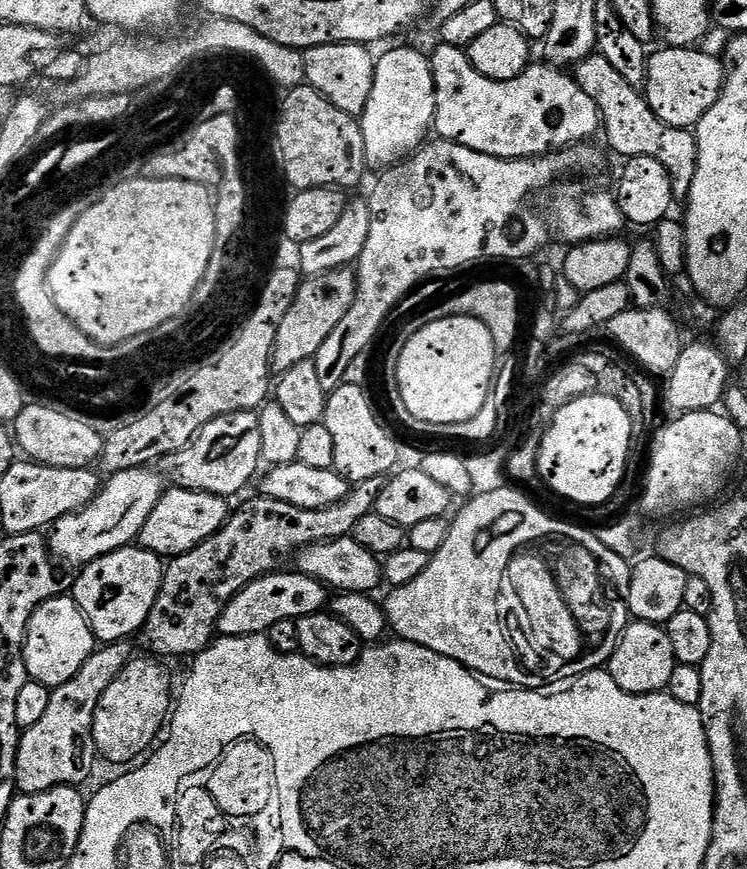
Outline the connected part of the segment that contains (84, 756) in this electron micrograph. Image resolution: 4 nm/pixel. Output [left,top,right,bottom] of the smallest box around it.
[16,642,133,793]

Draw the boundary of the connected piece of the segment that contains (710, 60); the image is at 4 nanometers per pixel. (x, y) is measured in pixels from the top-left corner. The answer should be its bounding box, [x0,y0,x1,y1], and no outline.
[643,47,724,129]

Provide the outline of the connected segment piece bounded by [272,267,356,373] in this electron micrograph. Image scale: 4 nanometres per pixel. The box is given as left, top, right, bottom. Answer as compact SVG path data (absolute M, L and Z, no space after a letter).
M351 267L330 270L330 274L307 277L301 283L295 302L290 306L290 310L286 310L286 318L282 318L276 331L276 341L272 351L273 369L277 373L281 373L290 370L290 366L298 366L298 362L313 359L316 351L322 346L322 342L326 342L326 338L330 338L334 326L338 326L338 322L342 322L342 318L346 318L346 310L350 310L350 306L354 306L355 297L356 272Z

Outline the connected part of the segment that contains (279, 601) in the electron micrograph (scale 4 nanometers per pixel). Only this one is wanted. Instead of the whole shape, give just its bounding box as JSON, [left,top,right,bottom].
[218,570,329,637]

